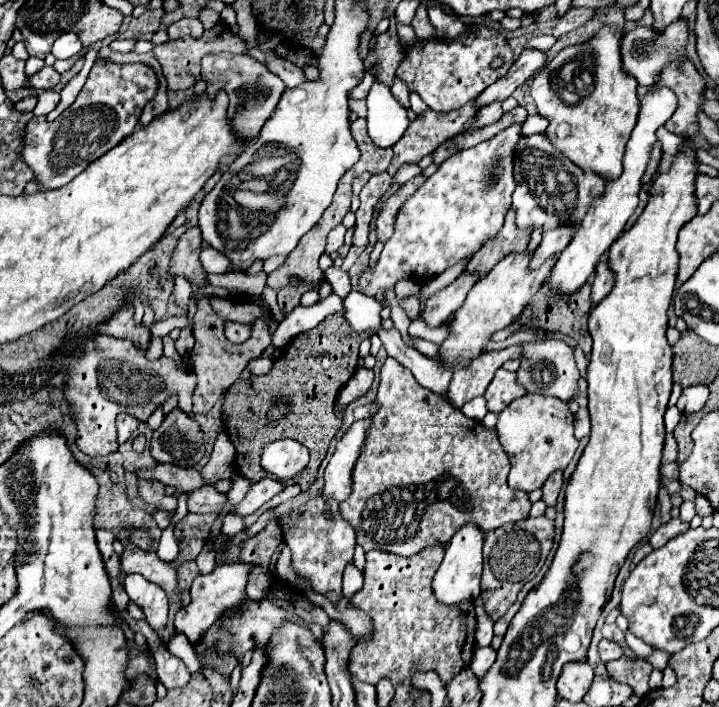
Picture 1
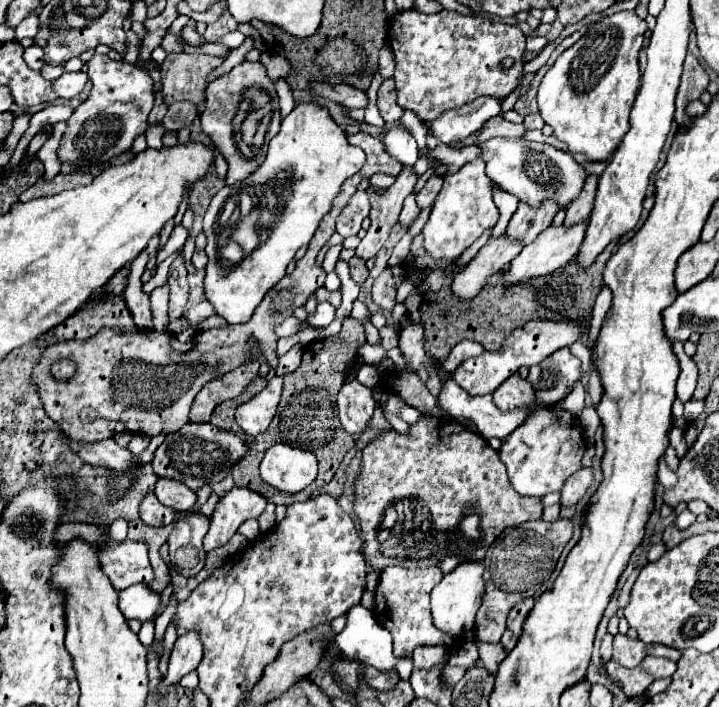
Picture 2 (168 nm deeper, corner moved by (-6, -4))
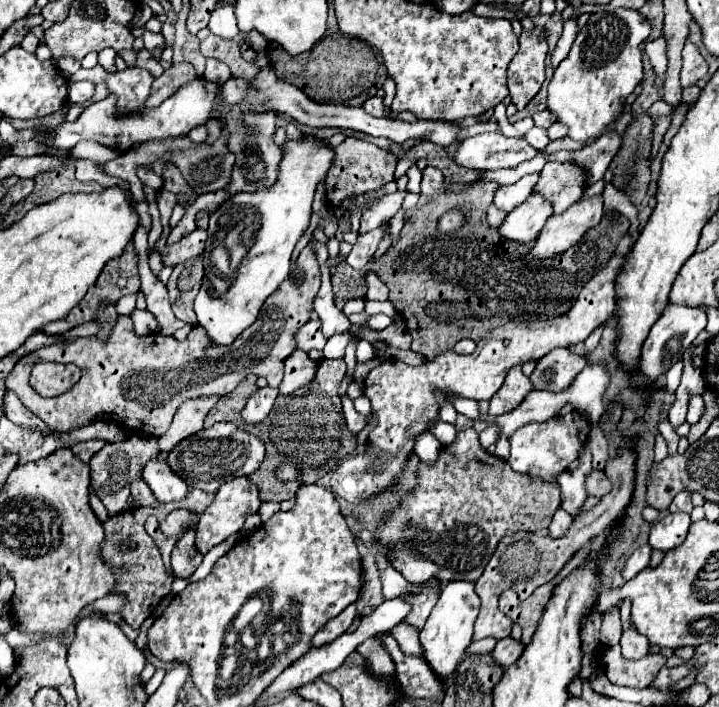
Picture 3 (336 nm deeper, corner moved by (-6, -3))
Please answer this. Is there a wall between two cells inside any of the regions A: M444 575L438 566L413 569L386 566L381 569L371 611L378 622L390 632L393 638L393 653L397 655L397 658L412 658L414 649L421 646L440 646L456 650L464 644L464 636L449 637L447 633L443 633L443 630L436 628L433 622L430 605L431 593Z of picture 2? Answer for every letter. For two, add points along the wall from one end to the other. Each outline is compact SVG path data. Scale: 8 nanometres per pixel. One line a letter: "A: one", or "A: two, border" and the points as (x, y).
A: one

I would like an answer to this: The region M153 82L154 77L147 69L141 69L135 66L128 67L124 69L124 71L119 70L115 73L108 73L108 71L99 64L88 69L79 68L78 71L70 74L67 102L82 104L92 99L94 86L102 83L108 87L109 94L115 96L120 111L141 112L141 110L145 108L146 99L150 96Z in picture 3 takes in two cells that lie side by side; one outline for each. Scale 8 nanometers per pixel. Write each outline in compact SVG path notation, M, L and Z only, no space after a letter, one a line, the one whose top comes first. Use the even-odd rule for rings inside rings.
M102 65L92 68L79 68L70 74L69 82L91 81L98 85L105 84L109 94L115 96L120 111L141 112L154 82L154 77L147 69L128 67L124 71L108 73Z
M88 80L69 82L67 102L73 104L82 104L85 101L92 99L92 96L94 95L94 86L95 83Z

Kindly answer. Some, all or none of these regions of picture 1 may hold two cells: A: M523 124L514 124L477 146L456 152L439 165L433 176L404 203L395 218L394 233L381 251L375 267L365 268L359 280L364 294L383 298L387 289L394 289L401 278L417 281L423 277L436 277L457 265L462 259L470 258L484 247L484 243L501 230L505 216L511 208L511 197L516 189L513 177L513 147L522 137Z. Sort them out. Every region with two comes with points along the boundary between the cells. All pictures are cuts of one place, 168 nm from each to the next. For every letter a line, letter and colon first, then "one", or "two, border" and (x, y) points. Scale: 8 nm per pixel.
A: one

